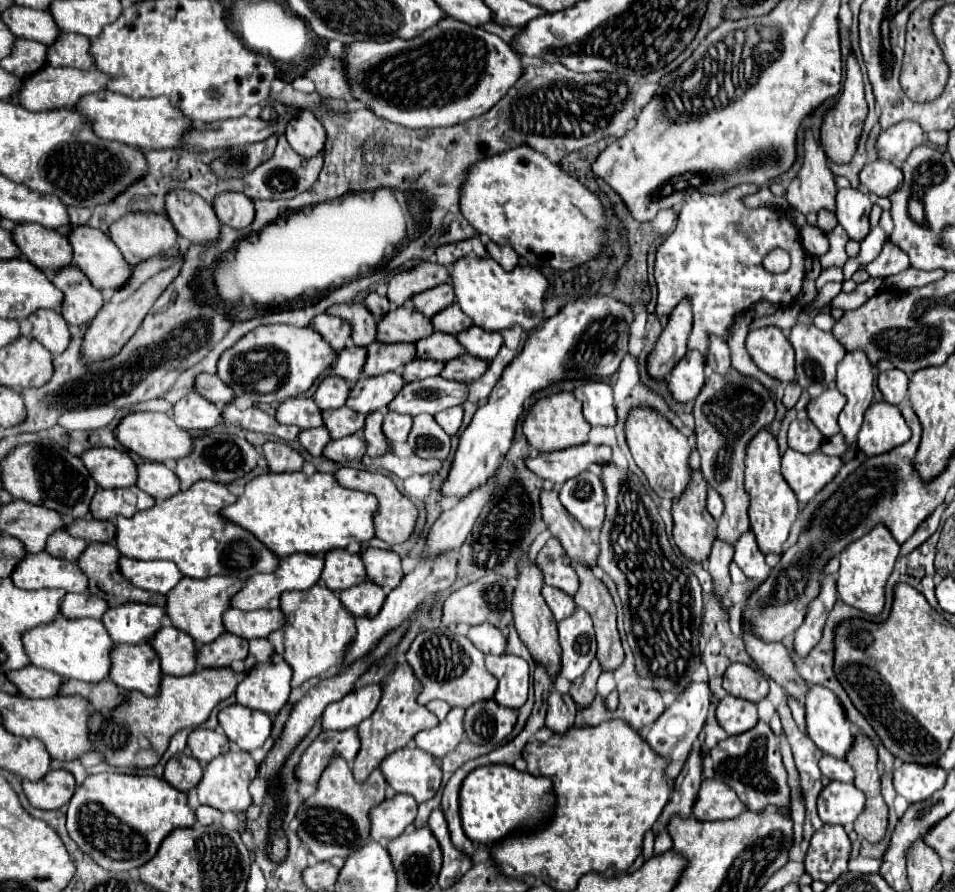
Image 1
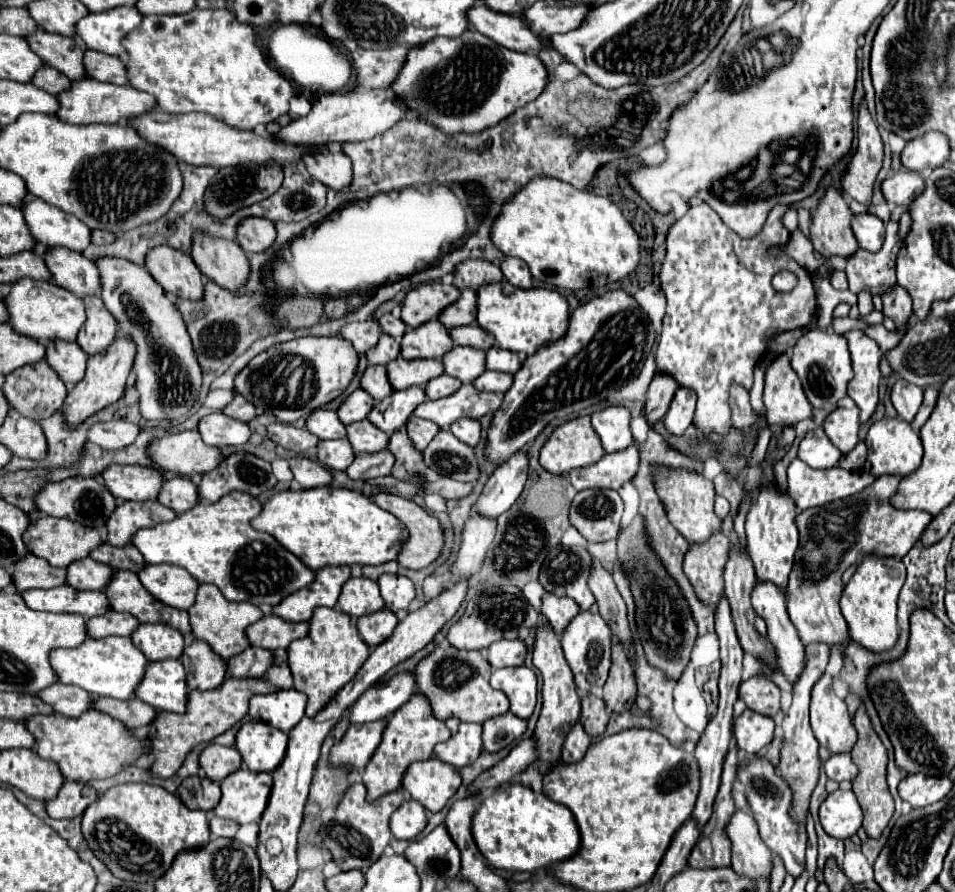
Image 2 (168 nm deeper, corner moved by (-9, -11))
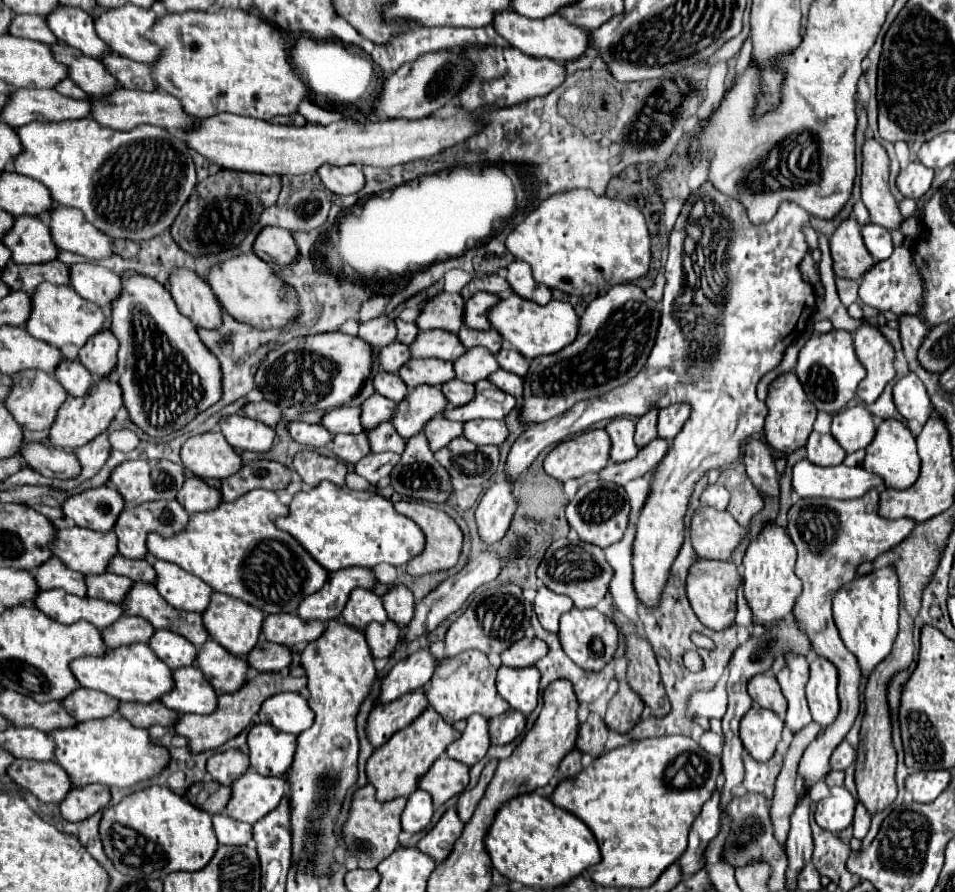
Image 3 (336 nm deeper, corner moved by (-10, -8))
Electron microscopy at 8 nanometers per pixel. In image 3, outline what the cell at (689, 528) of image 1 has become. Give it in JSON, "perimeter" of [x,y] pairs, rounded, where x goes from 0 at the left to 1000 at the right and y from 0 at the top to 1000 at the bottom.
{"perimeter":[[[731,627],[720,642],[720,674],[733,694],[735,701],[739,701],[746,707],[758,707],[769,698],[771,692],[771,660],[777,651],[777,645],[773,642],[769,631],[762,629],[735,629]]]}

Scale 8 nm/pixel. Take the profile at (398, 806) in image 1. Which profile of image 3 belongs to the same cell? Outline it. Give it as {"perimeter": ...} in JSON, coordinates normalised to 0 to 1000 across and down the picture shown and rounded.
{"perimeter":[[[438,885],[427,893],[427,902],[421,911],[421,929],[427,934],[438,934],[448,927],[452,918],[454,905],[452,905],[452,893],[450,889]]]}

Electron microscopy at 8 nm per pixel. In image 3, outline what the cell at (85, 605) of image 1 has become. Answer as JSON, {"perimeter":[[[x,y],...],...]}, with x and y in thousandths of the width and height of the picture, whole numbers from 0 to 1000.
{"perimeter":[[[128,689],[115,705],[107,707],[107,716],[115,728],[124,728],[128,723],[138,723],[138,721],[155,721],[157,714],[161,712],[161,703],[157,696],[149,692],[136,692]]]}

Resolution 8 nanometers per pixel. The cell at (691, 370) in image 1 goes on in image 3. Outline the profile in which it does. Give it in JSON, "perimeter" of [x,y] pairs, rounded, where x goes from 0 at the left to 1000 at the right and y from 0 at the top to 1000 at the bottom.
{"perimeter":[[[702,454],[695,456],[689,463],[689,490],[693,492],[706,492],[714,476],[718,474],[718,467],[723,467],[723,456],[720,454]]]}

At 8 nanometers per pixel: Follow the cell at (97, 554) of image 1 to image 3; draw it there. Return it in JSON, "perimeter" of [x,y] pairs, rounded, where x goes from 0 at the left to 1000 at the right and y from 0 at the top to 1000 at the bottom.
{"perimeter":[[[140,654],[140,658],[136,660],[130,674],[130,683],[134,689],[145,689],[145,692],[155,694],[161,701],[161,705],[178,705],[195,714],[207,728],[220,714],[212,698],[209,687],[195,687],[188,683],[182,683],[163,665],[161,656]]]}

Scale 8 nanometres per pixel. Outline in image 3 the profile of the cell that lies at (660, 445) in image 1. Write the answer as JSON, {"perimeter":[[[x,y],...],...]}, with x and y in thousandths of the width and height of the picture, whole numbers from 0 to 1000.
{"perimeter":[[[733,571],[725,580],[723,604],[733,627],[764,629],[781,598],[783,591],[773,589],[762,573]]]}

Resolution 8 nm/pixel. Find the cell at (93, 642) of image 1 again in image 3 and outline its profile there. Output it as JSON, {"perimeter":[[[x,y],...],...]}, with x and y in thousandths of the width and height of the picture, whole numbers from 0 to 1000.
{"perimeter":[[[134,723],[128,728],[117,728],[115,732],[111,732],[111,737],[86,737],[82,741],[75,741],[73,748],[86,770],[124,781],[124,786],[128,788],[159,788],[182,772],[180,750],[161,730],[157,730],[155,723]]]}

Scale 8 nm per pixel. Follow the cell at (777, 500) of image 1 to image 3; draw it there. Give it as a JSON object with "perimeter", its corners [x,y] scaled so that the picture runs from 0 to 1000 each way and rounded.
{"perimeter":[[[810,586],[802,589],[794,604],[785,609],[779,622],[779,672],[787,685],[790,701],[802,703],[829,687],[834,669],[840,663],[840,654],[831,642],[831,629],[834,615],[825,598]]]}

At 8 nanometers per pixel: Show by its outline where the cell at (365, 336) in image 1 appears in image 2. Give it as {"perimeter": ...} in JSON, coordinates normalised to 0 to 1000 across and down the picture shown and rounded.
{"perimeter":[[[399,374],[395,388],[386,390],[382,395],[382,399],[384,399],[386,408],[401,408],[403,410],[403,408],[407,408],[407,404],[418,399],[418,383],[407,374]]]}

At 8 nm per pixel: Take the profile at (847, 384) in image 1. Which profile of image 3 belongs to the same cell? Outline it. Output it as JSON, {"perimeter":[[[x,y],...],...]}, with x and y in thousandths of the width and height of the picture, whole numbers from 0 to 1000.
{"perimeter":[[[903,358],[903,364],[894,371],[894,389],[901,407],[909,416],[909,420],[898,432],[898,445],[911,454],[921,445],[928,429],[938,420],[938,393],[924,376],[921,367],[909,358]]]}

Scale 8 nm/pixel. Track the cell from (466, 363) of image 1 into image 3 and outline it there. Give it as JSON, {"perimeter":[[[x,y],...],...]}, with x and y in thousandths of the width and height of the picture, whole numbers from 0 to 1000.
{"perimeter":[[[521,414],[521,418],[513,420],[513,425],[517,432],[521,432],[528,441],[534,441],[538,443],[540,447],[547,447],[547,441],[549,441],[549,425],[534,418],[534,416],[528,416],[528,414]]]}

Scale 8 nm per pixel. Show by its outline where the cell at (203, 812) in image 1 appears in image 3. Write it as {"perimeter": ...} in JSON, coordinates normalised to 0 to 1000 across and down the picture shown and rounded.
{"perimeter":[[[235,911],[224,914],[222,923],[224,923],[224,934],[226,934],[230,947],[251,950],[264,941],[264,925],[251,923],[251,920],[247,920]]]}

